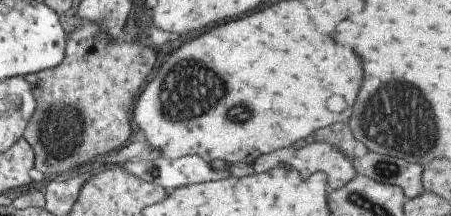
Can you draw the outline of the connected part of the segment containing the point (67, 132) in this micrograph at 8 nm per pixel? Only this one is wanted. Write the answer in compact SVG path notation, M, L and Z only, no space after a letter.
M83 19L73 31L66 34L61 63L24 76L34 97L35 107L25 124L22 138L34 151L34 168L47 179L54 180L58 175L60 179L64 179L78 171L84 163L115 155L131 140L134 133L130 121L131 107L147 81L151 67L155 65L155 53L145 47L136 35L131 40L126 42L124 33L119 39L112 40L103 24L94 24L91 20Z

